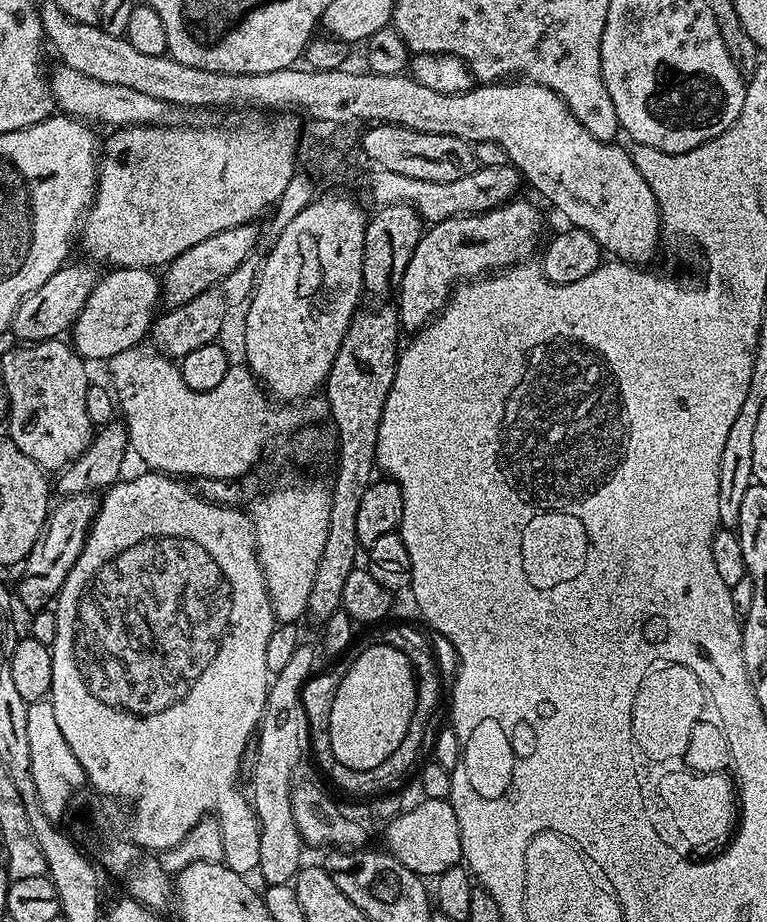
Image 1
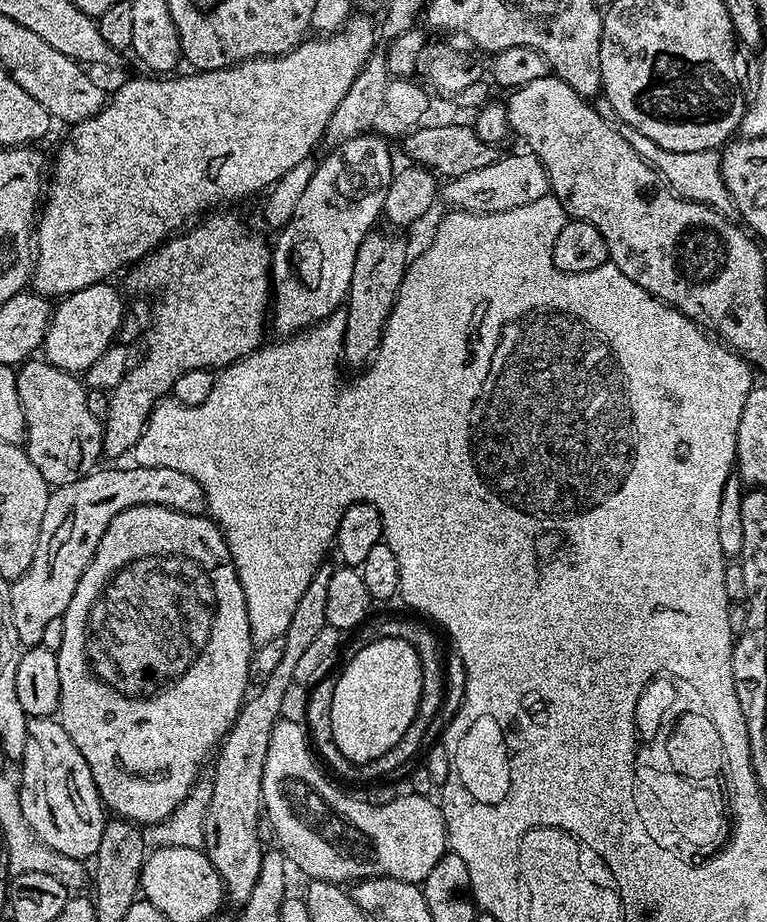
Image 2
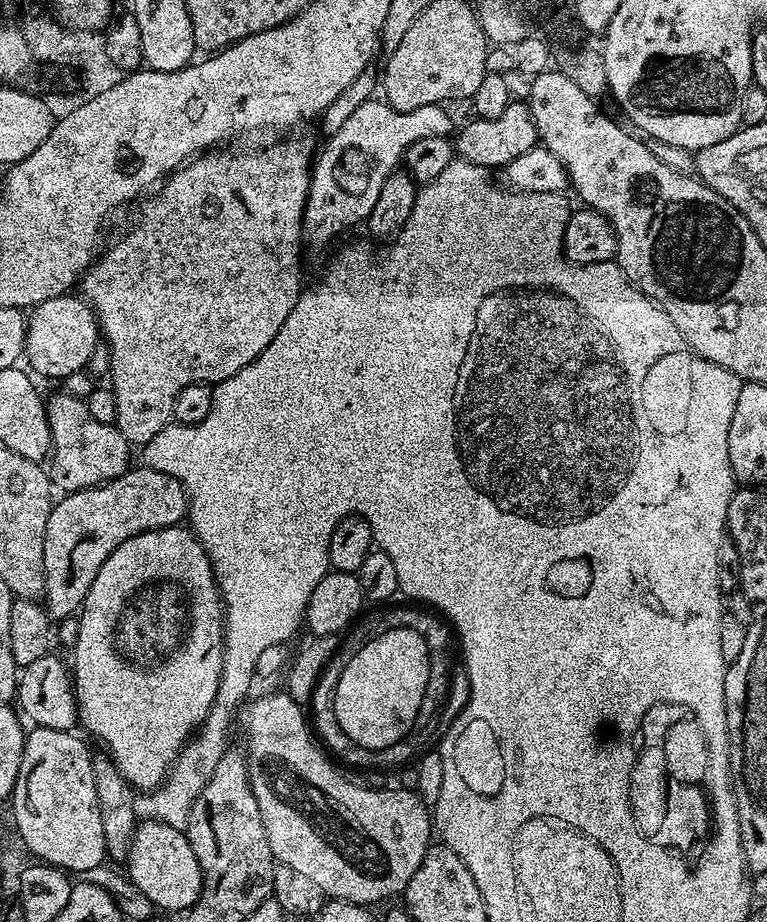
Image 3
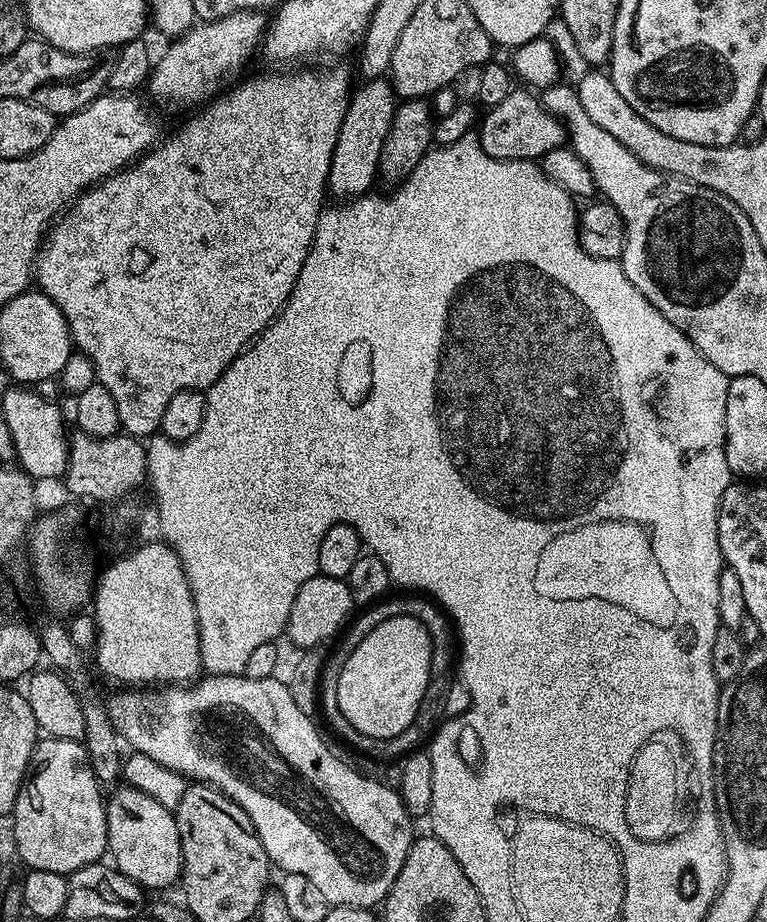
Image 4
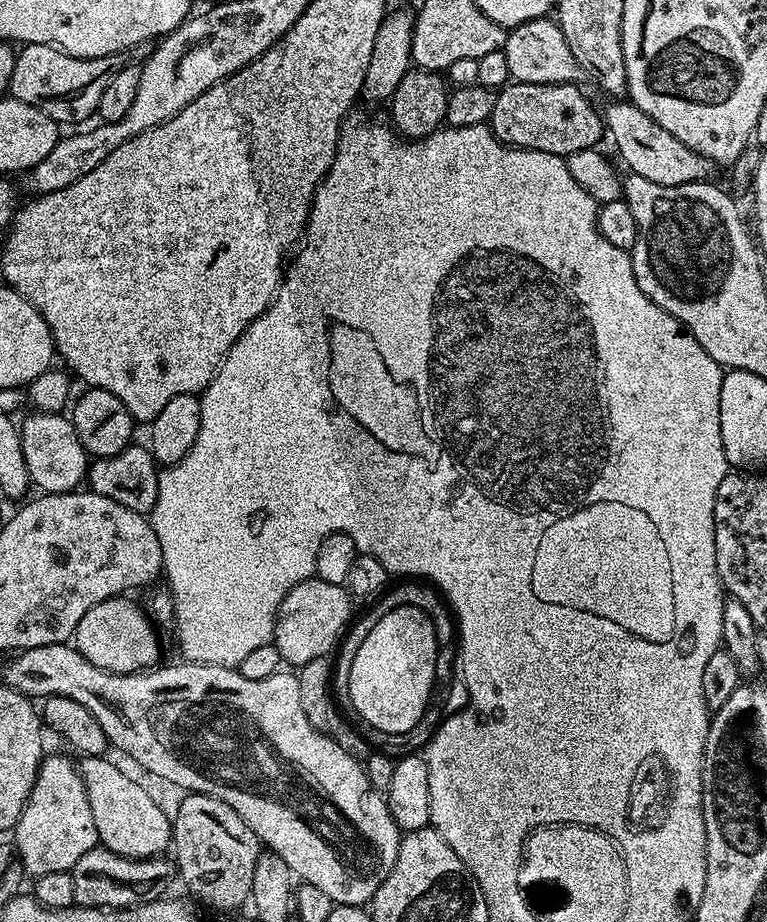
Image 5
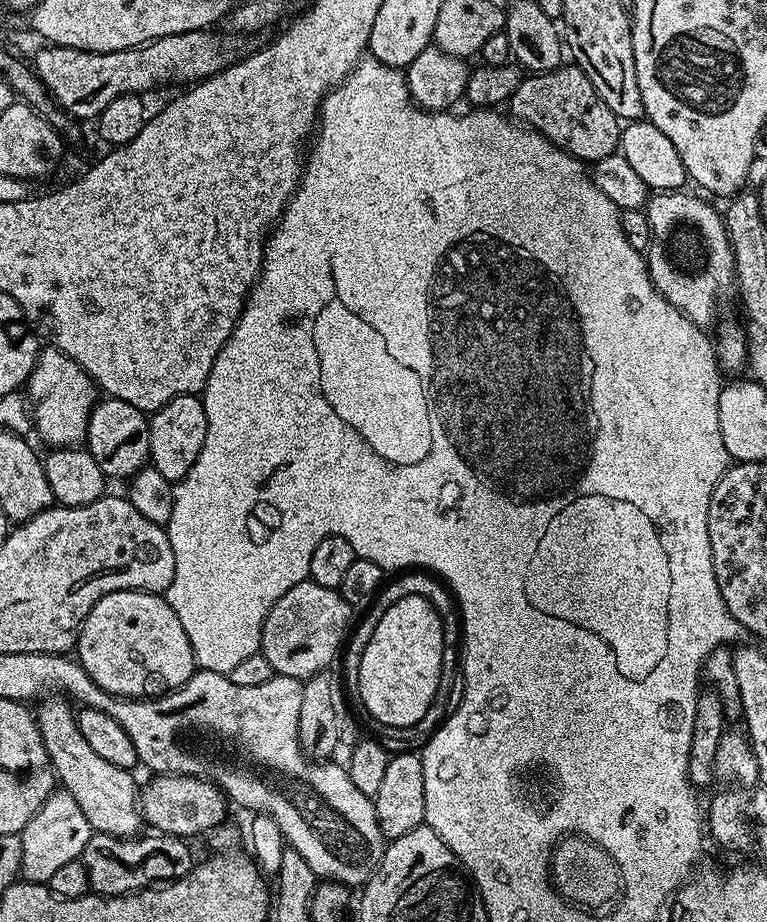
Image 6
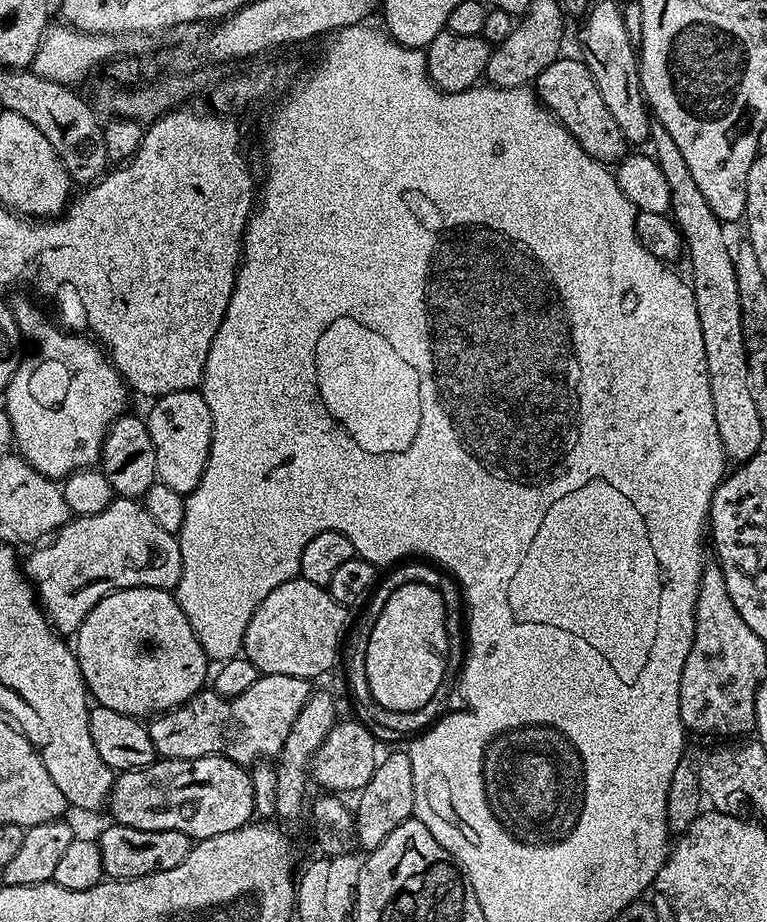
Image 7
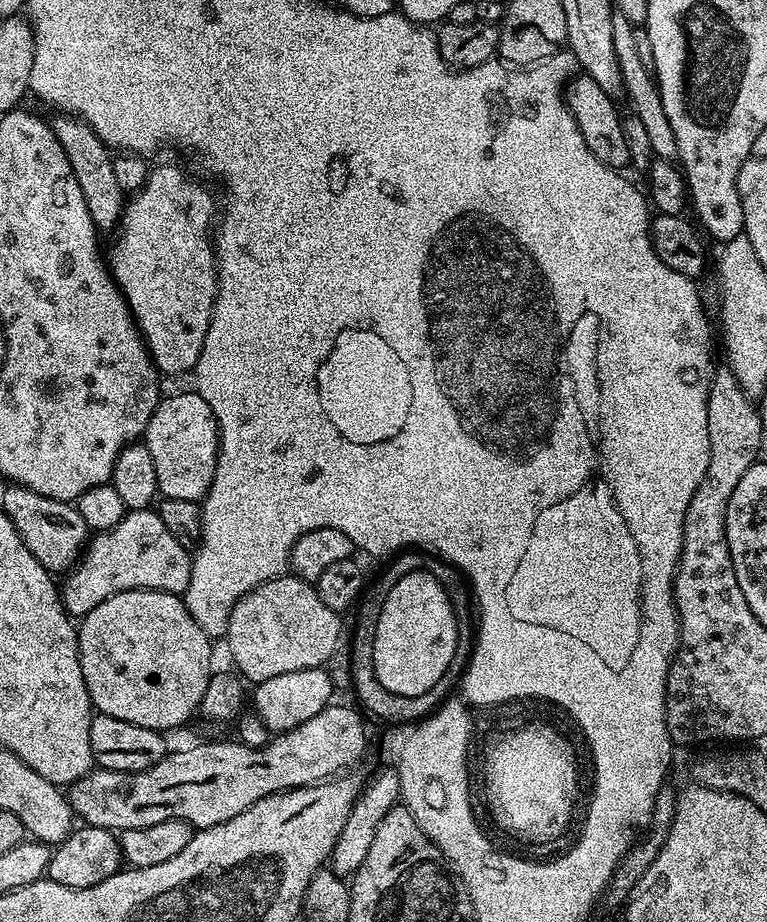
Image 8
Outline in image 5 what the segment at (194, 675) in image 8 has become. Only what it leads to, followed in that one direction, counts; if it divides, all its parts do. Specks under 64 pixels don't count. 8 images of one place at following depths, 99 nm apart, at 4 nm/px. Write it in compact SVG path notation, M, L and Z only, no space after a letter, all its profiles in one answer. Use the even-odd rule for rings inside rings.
M113 598L98 602L98 606L90 606L76 627L74 647L104 672L130 674L151 670L161 663L157 625L145 609L143 612L128 599L132 598Z

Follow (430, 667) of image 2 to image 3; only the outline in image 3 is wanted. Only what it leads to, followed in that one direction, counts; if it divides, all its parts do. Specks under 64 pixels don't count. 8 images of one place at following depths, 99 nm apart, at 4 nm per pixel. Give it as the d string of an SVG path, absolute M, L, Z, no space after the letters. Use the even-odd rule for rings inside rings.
M392 606L381 607L384 609L382 609L377 616L366 617L367 615L365 615L363 618L357 619L355 623L343 633L338 647L333 651L332 657L328 660L328 665L322 670L322 674L314 686L314 694L310 701L310 724L314 729L315 735L318 737L319 743L323 745L323 747L327 749L327 751L331 753L341 765L349 764L352 768L366 767L371 760L374 760L374 756L373 753L367 752L365 748L358 746L350 738L346 738L342 726L338 726L338 718L334 714L334 694L336 693L336 683L338 682L338 678L342 678L342 670L346 670L346 662L350 662L350 658L353 654L355 654L355 652L357 652L367 640L373 636L382 634L383 632L388 632L392 628L409 628L410 630L414 630L418 634L424 636L424 641L428 647L428 661L432 667L432 675L434 678L429 680L428 685L426 686L424 704L421 706L420 713L416 719L417 725L423 726L423 724L431 718L432 711L436 708L436 700L442 699L448 692L449 625L445 623L439 615L433 614L431 611L425 610L420 606L408 606L412 608L388 607Z

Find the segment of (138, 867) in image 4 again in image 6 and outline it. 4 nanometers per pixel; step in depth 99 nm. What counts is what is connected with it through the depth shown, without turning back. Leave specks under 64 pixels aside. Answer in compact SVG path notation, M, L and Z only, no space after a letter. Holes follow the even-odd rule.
M44 698L39 701L38 707L34 712L36 724L40 727L42 742L46 746L46 754L56 773L59 787L68 792L74 802L78 802L93 833L135 837L141 831L142 817L138 785L132 780L131 771L114 766L114 762L106 762L106 758L101 758L86 743L86 738L82 738L82 730L78 730L73 705L67 699Z

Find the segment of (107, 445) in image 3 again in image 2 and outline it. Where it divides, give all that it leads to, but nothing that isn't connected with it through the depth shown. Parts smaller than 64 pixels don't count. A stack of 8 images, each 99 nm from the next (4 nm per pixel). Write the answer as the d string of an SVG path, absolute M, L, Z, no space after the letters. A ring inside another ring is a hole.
M29 358L16 368L16 385L18 386L18 402L22 402L24 415L26 451L30 462L38 466L38 474L46 478L48 485L61 488L97 471L101 463L99 460L102 460L104 456L104 425L98 418L94 418L94 414L90 414L89 389L82 383L81 377L49 364L43 358Z

